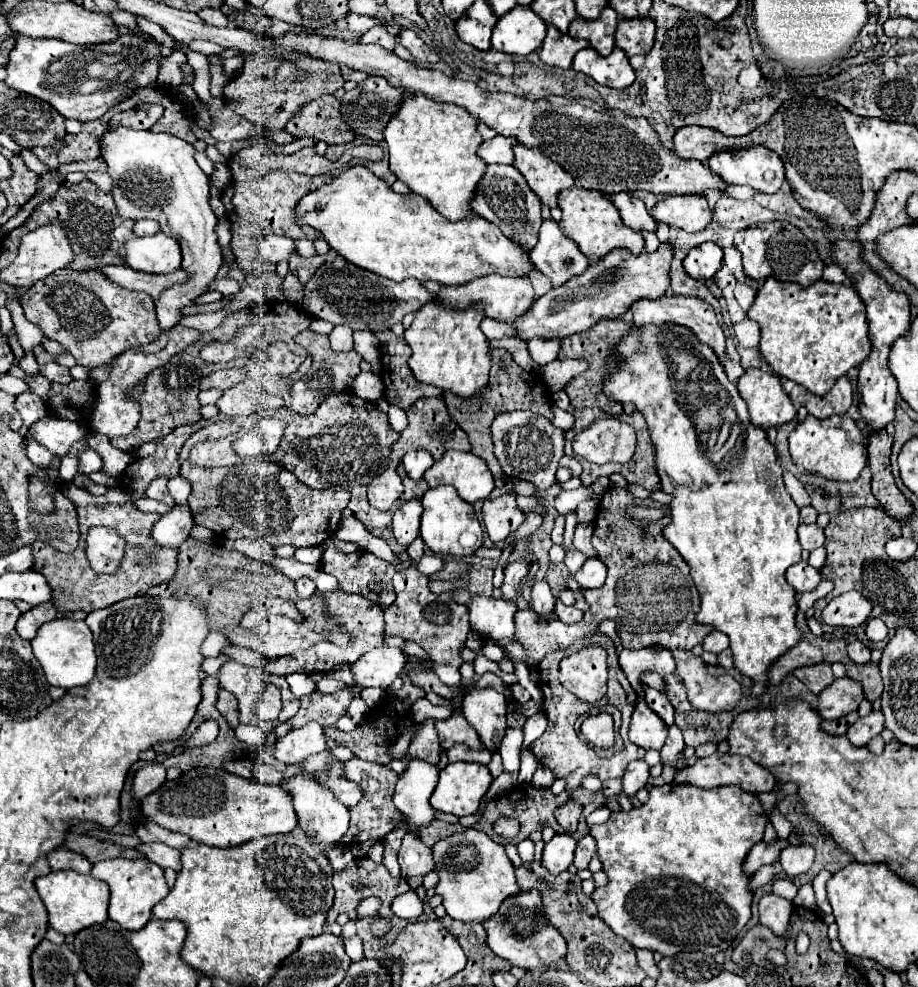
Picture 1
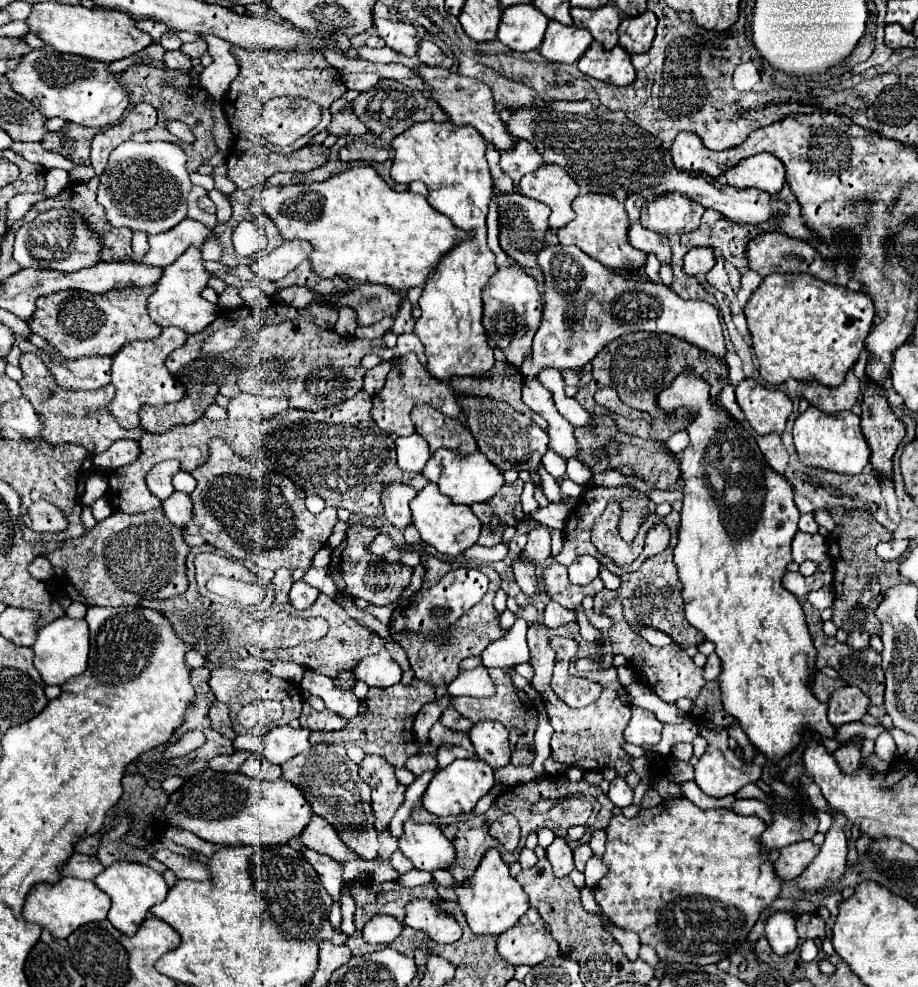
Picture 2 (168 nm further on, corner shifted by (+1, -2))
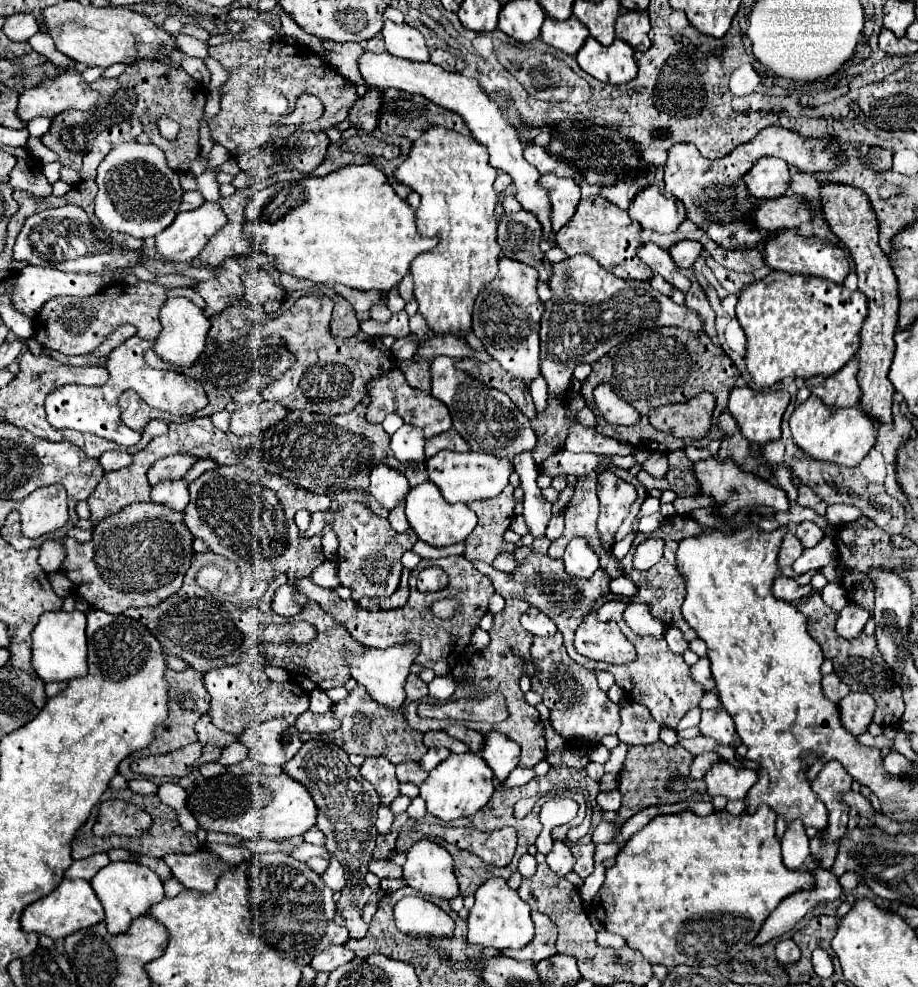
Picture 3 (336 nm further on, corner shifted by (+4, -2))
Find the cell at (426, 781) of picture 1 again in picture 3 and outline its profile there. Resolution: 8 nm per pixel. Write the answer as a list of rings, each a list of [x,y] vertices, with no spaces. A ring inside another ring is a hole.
[[[419,840],[409,848],[403,878],[407,886],[423,894],[439,896],[443,900],[459,896],[459,886],[453,874],[453,858],[445,848],[431,840]]]

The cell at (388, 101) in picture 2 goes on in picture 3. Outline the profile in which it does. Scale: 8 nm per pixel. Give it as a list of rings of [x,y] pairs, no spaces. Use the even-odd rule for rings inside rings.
[[[387,88],[387,90],[383,90],[383,94],[385,96],[383,96],[383,108],[381,108],[381,120],[379,120],[379,130],[383,134],[409,136],[411,140],[417,140],[425,130],[429,130],[433,126],[443,126],[443,128],[457,130],[457,132],[471,138],[469,128],[465,128],[465,122],[455,112],[449,112],[447,108],[437,108],[433,102],[425,100],[423,96],[407,94],[407,92],[401,92],[397,88]]]

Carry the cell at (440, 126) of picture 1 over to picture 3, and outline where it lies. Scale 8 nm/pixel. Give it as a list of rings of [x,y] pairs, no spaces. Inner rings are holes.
[[[429,128],[419,140],[413,142],[409,158],[397,168],[395,176],[399,182],[411,186],[419,196],[421,204],[415,212],[417,230],[421,236],[439,238],[439,244],[431,252],[423,252],[411,264],[411,276],[415,282],[415,300],[419,302],[419,312],[427,320],[427,326],[435,334],[457,334],[461,330],[471,330],[471,312],[479,290],[497,276],[497,262],[501,256],[501,246],[497,244],[497,218],[495,202],[497,194],[493,190],[497,170],[489,164],[485,148],[459,132],[449,132],[447,128]]]

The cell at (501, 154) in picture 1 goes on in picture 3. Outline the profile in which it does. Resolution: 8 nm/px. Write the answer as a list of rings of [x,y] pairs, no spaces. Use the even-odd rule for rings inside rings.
[[[529,144],[525,148],[525,160],[529,164],[533,164],[539,174],[557,174],[557,176],[565,176],[565,178],[573,178],[577,184],[581,182],[581,176],[577,174],[577,170],[573,168],[573,164],[565,164],[565,160],[557,160],[557,156],[549,154],[547,148],[543,146],[535,146],[535,144]],[[579,176],[579,178],[577,178]]]

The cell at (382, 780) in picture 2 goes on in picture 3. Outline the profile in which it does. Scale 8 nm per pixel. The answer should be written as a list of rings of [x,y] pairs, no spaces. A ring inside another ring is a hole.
[[[365,758],[365,764],[359,768],[361,776],[373,784],[381,804],[389,806],[395,796],[399,796],[399,782],[395,778],[395,766],[385,758]]]

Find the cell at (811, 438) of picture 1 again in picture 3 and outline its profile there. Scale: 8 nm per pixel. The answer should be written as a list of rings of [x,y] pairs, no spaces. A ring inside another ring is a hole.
[[[809,396],[801,406],[795,408],[789,418],[789,426],[797,446],[809,456],[847,468],[859,466],[875,444],[875,424],[861,408],[829,408],[817,396]]]

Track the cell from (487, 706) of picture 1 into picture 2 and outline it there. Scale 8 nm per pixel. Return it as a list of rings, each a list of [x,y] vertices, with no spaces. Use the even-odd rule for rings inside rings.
[[[480,720],[468,732],[480,760],[492,768],[502,768],[510,762],[508,730],[498,720]]]

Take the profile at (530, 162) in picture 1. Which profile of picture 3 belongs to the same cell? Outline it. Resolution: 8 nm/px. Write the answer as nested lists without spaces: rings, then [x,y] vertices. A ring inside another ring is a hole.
[[[545,174],[539,180],[541,186],[547,188],[551,198],[551,222],[553,232],[559,232],[575,214],[575,208],[581,198],[581,188],[571,178],[559,178],[555,174]]]

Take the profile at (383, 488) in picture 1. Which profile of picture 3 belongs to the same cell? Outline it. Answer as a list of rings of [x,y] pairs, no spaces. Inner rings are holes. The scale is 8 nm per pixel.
[[[447,430],[441,436],[435,436],[431,440],[427,440],[425,444],[425,456],[431,458],[441,450],[455,450],[455,452],[469,452],[469,444],[457,434],[457,430]]]

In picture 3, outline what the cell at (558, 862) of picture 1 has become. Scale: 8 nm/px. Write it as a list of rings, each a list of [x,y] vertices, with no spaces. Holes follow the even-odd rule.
[[[555,842],[553,850],[547,854],[547,864],[557,876],[567,876],[575,864],[571,848],[565,842]]]

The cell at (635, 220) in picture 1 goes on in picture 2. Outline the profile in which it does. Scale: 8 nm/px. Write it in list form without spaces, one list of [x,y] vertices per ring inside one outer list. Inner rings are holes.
[[[630,220],[630,228],[628,228],[628,240],[634,248],[642,250],[642,252],[652,252],[656,254],[656,258],[660,262],[670,262],[670,246],[668,246],[668,238],[660,236],[658,232],[650,232],[648,228],[644,228],[640,224],[640,220]]]

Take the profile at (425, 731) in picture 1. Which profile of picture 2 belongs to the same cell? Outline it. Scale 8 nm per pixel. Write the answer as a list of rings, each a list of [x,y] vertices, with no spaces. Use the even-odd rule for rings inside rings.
[[[418,752],[418,754],[410,756],[404,766],[406,766],[410,772],[414,772],[416,776],[420,776],[420,774],[424,774],[424,772],[428,772],[428,770],[436,770],[438,764],[436,764],[436,756]]]

